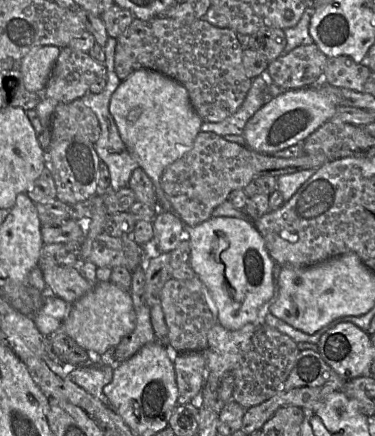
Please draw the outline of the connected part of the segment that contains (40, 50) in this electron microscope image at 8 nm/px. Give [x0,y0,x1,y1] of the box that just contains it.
[20,45,60,93]

